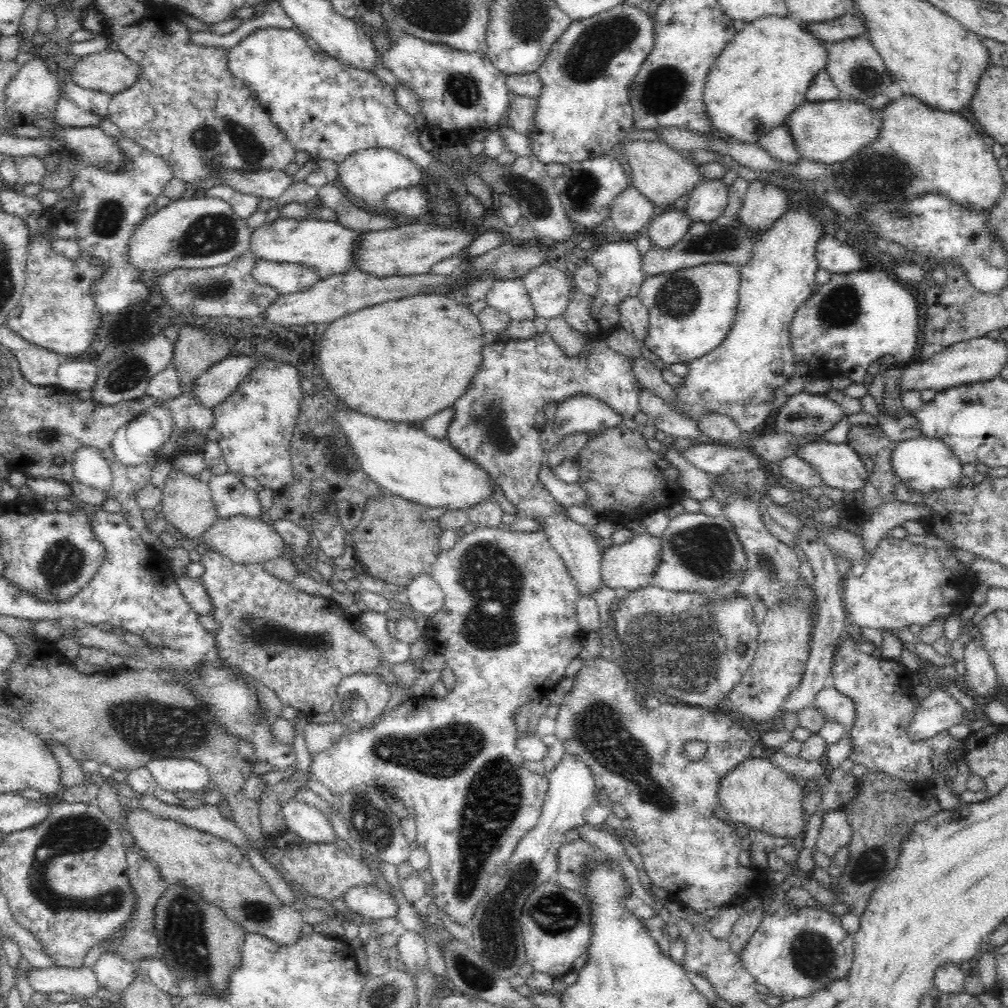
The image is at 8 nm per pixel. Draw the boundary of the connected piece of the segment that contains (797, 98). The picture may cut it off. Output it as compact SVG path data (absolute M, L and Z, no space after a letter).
M789 15L760 17L745 23L744 29L734 35L711 66L703 90L704 107L714 129L736 141L756 144L758 138L783 124L785 118L805 101L806 90L814 76L826 68L828 49L826 42L814 37L814 33L802 25L803 22Z

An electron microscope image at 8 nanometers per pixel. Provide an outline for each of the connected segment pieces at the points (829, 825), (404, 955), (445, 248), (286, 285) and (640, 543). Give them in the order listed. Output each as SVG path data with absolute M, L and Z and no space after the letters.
M843 810L826 812L822 816L822 826L820 826L817 840L817 850L830 858L834 858L834 854L842 846L847 846L851 836L852 829Z
M405 929L397 938L397 949L401 962L405 964L408 972L414 976L416 971L426 968L428 955L424 938L419 933Z
M427 219L386 230L365 232L355 247L356 269L378 277L430 273L434 264L464 252L474 240L474 232L462 228L442 228Z
M255 258L253 277L258 284L270 285L281 295L307 289L314 281L322 279L313 269L301 264L268 262Z
M646 532L635 534L628 542L612 545L601 555L601 579L608 588L633 591L651 584L661 557L661 539Z

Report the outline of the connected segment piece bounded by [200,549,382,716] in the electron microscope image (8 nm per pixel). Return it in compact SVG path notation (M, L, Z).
M206 550L201 555L204 572L202 584L212 601L212 617L220 623L216 637L220 659L241 672L254 677L276 692L282 705L294 707L308 716L332 710L342 678L356 673L378 673L382 670L380 651L357 625L357 616L344 610L334 600L296 589L292 583L266 572L263 563L236 563L222 553Z

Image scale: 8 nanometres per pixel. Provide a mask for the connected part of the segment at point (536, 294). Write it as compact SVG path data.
M544 263L521 277L536 317L550 321L564 316L571 298L568 297L569 286L566 276L567 273Z

